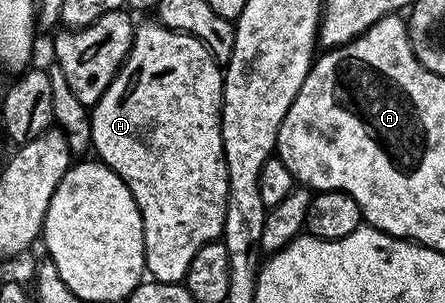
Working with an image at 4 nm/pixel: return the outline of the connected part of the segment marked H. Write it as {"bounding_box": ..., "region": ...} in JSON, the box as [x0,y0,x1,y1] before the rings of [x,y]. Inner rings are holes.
{"bounding_box":[91,21,228,284],"region":[[[158,21],[144,23],[132,32],[132,44],[130,53],[124,59],[124,64],[118,69],[114,81],[102,93],[97,103],[91,104],[92,116],[92,145],[91,150],[97,151],[99,162],[105,163],[130,189],[134,201],[140,210],[142,217],[142,229],[144,230],[144,266],[147,274],[158,283],[183,284],[186,273],[190,269],[190,261],[194,261],[194,253],[202,249],[202,245],[217,242],[223,236],[224,222],[226,221],[226,205],[228,204],[228,166],[224,156],[224,142],[222,141],[222,129],[220,128],[220,108],[224,105],[224,71],[221,64],[193,35],[185,35],[182,31],[171,31],[169,27],[163,27]]]}

